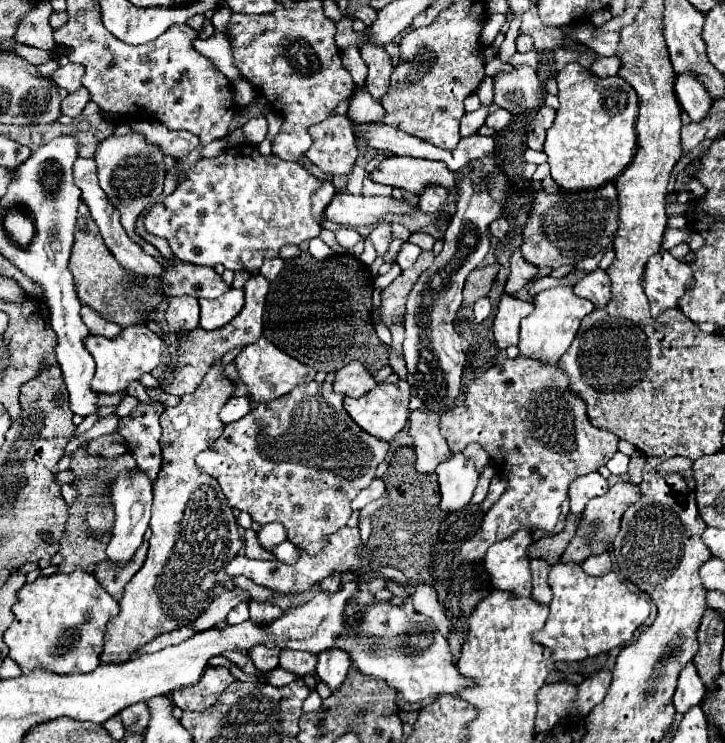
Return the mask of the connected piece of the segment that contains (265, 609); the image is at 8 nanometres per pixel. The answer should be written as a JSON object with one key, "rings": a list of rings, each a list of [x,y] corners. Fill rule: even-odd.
{"rings":[[[250,601],[250,619],[254,623],[260,623],[260,625],[270,625],[274,623],[276,619],[280,619],[284,615],[284,611],[272,603],[256,603],[256,601]]]}

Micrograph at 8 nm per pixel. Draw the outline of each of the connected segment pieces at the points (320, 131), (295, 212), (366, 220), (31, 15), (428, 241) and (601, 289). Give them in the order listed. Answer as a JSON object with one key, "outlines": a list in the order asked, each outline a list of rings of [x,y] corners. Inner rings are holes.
{"outlines":[[[[332,115],[322,123],[310,127],[314,143],[304,153],[322,173],[330,177],[342,177],[352,173],[352,165],[358,157],[356,135],[346,115]]],[[[254,145],[230,147],[216,157],[202,159],[194,169],[190,169],[182,185],[150,209],[144,227],[148,233],[166,239],[172,253],[180,261],[206,267],[222,263],[230,271],[258,273],[262,261],[278,257],[284,245],[300,245],[302,241],[320,235],[322,227],[314,223],[310,213],[310,195],[314,187],[318,187],[318,179],[296,161],[282,161],[276,155],[262,155]]],[[[336,193],[336,197],[330,201],[330,207],[326,209],[326,219],[340,225],[358,227],[358,225],[380,223],[388,213],[414,215],[416,211],[418,207],[406,199],[384,197],[384,195],[364,197],[364,195]]],[[[40,1],[36,3],[18,23],[14,41],[30,45],[30,47],[38,47],[44,51],[52,51],[54,49],[54,39],[52,39],[52,27],[48,23],[52,15],[52,7],[48,1]]],[[[412,233],[408,241],[418,245],[422,251],[430,251],[434,247],[434,237],[428,235],[428,233]]],[[[596,269],[596,271],[584,275],[574,285],[574,293],[578,297],[584,297],[584,299],[592,301],[594,307],[598,307],[598,309],[606,307],[606,303],[610,301],[610,279],[608,279],[606,271]]]]}

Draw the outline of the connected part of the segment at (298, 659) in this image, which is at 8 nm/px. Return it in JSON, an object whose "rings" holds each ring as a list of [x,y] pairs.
{"rings":[[[282,651],[280,667],[288,673],[296,673],[298,677],[314,675],[316,671],[316,655],[308,655],[306,651]]]}

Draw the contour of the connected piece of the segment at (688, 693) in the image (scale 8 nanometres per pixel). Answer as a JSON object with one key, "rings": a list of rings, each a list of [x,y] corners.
{"rings":[[[686,663],[686,667],[680,671],[676,693],[674,693],[674,707],[678,713],[688,711],[694,705],[700,705],[706,695],[706,687],[694,667],[694,663]]]}

